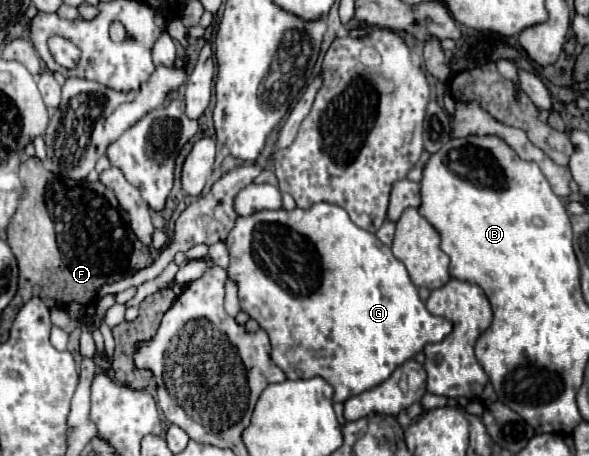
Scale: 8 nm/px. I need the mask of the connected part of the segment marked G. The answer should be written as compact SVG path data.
M317 202L307 210L295 208L291 212L287 210L259 210L255 214L249 216L239 216L233 230L229 232L227 240L225 240L227 248L229 248L229 278L237 284L237 294L239 294L239 304L241 310L249 314L249 318L253 318L269 336L271 342L271 360L287 374L287 378L297 380L297 378L313 378L313 376L321 376L325 378L331 386L333 386L333 402L345 402L351 396L357 396L381 382L385 382L391 372L403 364L405 360L413 358L417 352L423 350L425 344L429 342L441 342L451 330L451 322L441 318L441 316L433 316L425 304L421 302L415 284L411 282L405 266L401 260L397 260L391 252L389 246L385 246L383 242L379 242L379 238L359 226L355 226L349 218L349 214L335 204L327 204L327 202Z

